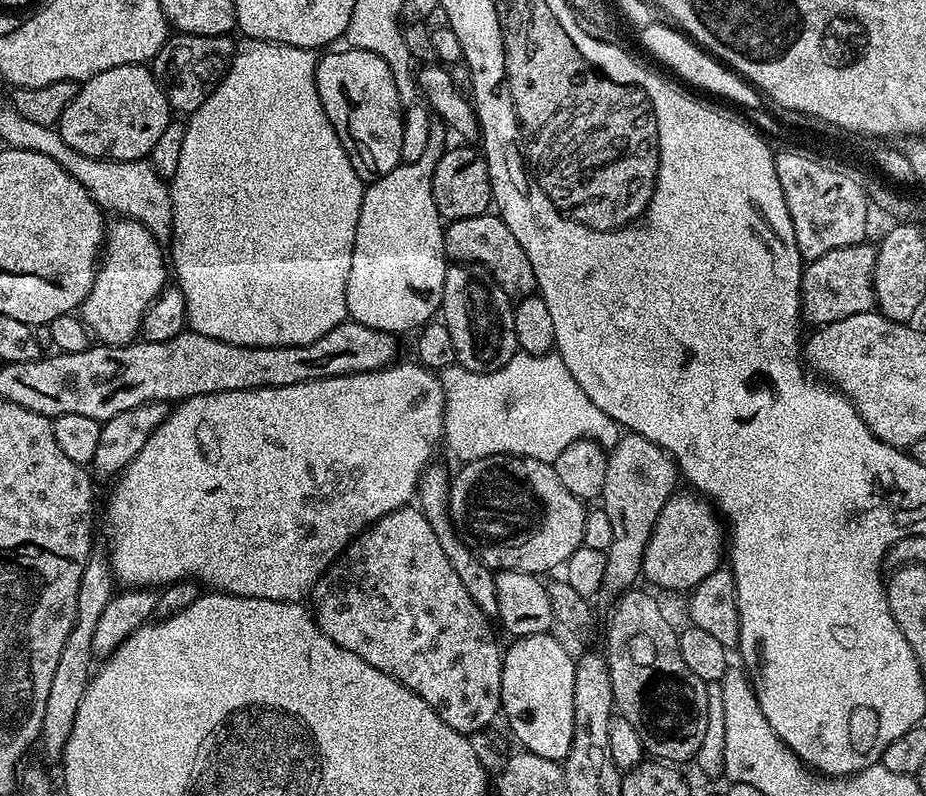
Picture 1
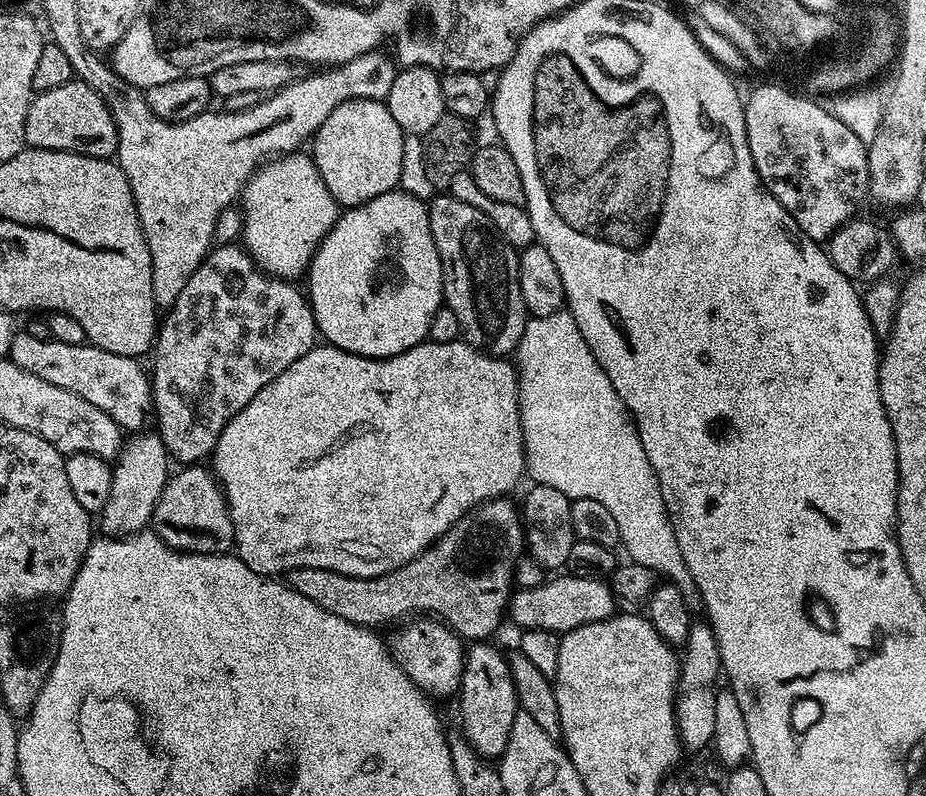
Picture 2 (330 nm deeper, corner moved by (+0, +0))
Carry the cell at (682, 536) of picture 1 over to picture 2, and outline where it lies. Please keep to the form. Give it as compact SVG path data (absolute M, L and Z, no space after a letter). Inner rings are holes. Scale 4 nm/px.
M579 574L560 576L557 580L545 579L542 586L513 591L508 601L507 615L517 624L517 629L541 628L557 634L586 626L590 622L602 622L617 611L618 601L611 587L603 579Z

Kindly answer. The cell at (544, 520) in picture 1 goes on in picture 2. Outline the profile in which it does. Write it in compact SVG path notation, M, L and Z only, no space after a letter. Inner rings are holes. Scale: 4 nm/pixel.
M497 498L476 505L468 515L454 522L454 526L450 526L450 530L439 536L425 552L418 554L418 558L384 576L372 576L367 580L361 576L338 574L334 570L295 568L286 573L286 583L289 588L298 590L302 598L310 598L314 606L322 606L322 610L338 614L338 618L346 618L346 622L361 624L364 628L376 630L379 624L395 625L413 614L431 614L443 620L465 641L487 641L499 630L500 623L506 620L508 601L514 591L516 561L526 548L521 509L517 505L515 508L510 501L508 498Z

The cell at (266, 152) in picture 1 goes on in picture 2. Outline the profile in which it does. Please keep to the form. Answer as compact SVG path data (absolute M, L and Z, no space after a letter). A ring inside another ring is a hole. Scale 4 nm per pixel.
M297 150L287 156L277 156L256 169L256 173L249 178L248 185L244 187L242 211L242 244L251 254L252 261L268 275L292 282L297 279L295 276L303 277L307 273L308 265L311 264L318 246L336 224L338 205L330 190L326 190L326 182L322 182L322 174L318 174L311 155Z

